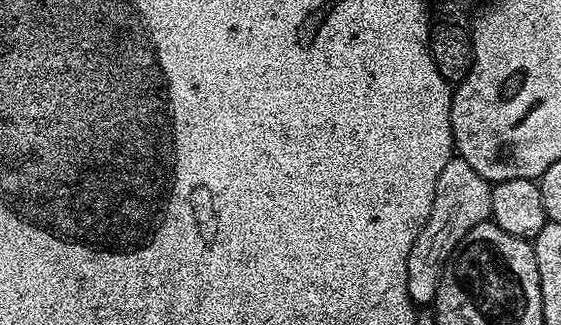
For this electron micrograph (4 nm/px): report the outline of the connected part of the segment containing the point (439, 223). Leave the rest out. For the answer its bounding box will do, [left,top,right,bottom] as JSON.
[408,155,492,306]

